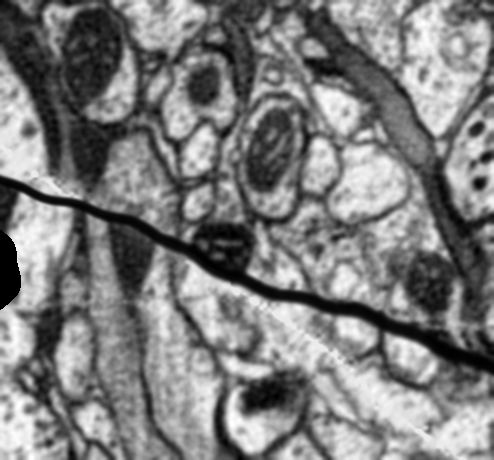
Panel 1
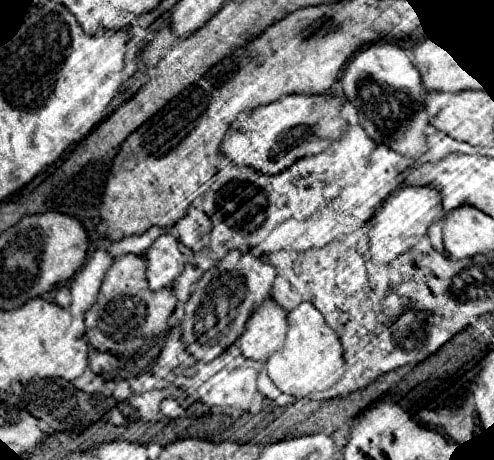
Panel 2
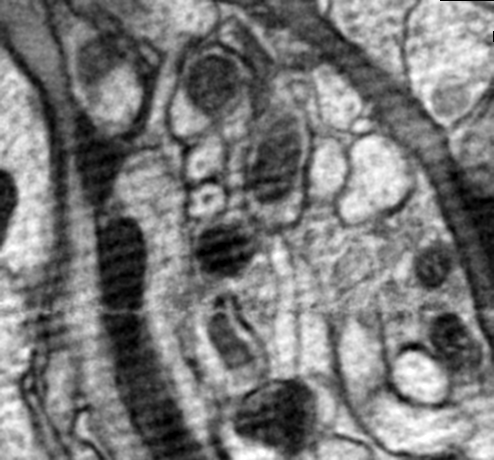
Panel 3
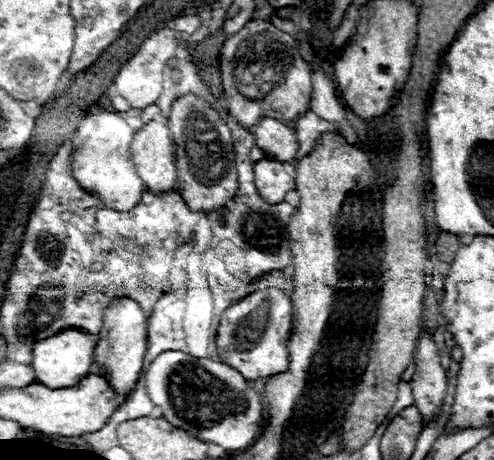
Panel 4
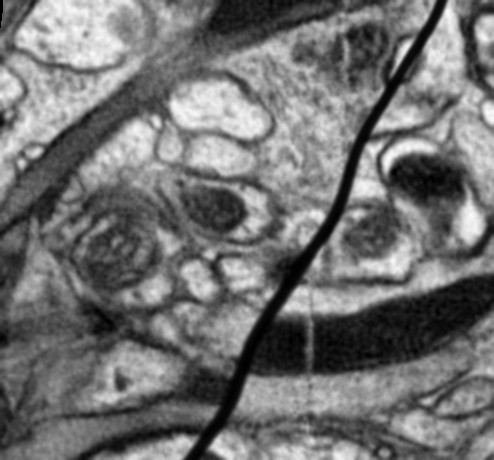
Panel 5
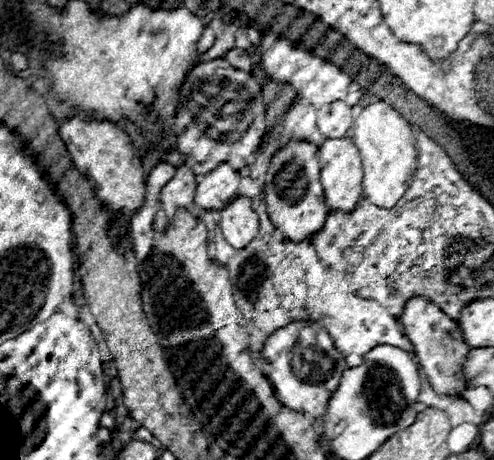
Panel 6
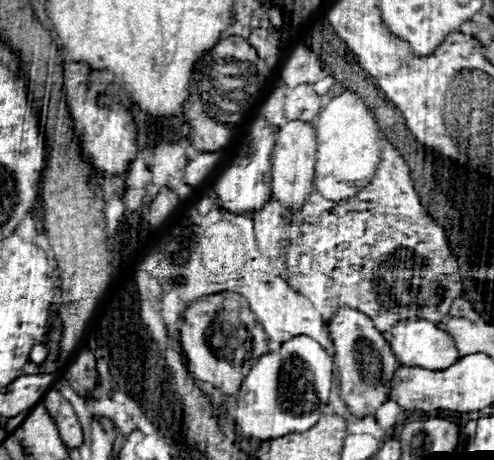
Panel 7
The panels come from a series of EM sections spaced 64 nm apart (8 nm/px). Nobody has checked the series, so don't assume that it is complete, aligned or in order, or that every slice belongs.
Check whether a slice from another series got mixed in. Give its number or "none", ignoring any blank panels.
none

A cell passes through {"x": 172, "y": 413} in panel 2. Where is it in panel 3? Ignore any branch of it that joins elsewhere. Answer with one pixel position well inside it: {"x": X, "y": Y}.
{"x": 298, "y": 47}

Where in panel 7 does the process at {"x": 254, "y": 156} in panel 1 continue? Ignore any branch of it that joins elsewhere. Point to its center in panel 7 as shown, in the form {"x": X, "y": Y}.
{"x": 242, "y": 182}

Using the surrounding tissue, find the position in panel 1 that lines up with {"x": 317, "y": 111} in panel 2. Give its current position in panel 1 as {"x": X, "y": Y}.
{"x": 232, "y": 351}

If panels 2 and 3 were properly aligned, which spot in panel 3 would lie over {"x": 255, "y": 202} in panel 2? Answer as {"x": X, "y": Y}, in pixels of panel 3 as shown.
{"x": 235, "y": 257}

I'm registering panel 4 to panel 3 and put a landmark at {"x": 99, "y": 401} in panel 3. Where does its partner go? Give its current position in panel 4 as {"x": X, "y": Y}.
{"x": 386, "y": 372}

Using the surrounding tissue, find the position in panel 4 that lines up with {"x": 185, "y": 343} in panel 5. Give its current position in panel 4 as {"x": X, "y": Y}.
{"x": 341, "y": 132}

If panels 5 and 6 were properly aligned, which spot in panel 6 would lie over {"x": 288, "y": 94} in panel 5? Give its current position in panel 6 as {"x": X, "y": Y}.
{"x": 420, "y": 213}

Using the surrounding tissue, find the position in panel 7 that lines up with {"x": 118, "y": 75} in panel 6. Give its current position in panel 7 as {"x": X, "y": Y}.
{"x": 131, "y": 21}

